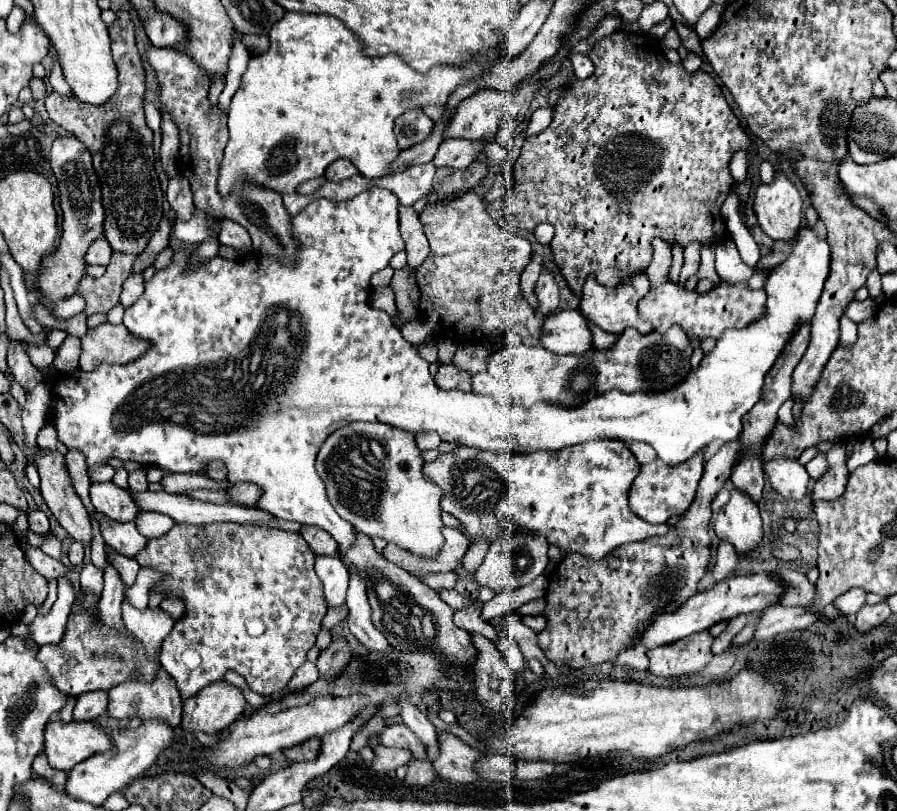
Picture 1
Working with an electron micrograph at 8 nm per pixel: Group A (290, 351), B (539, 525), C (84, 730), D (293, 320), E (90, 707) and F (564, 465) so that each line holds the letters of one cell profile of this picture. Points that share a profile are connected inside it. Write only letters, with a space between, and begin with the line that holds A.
A D
B F
C
E

